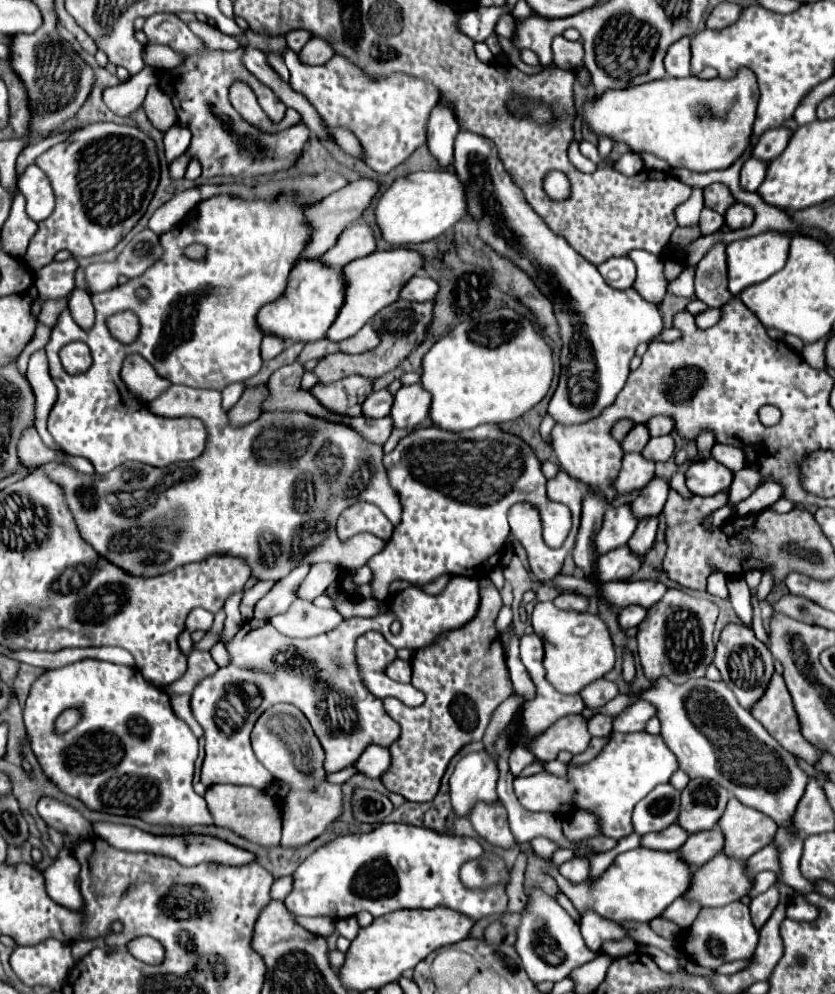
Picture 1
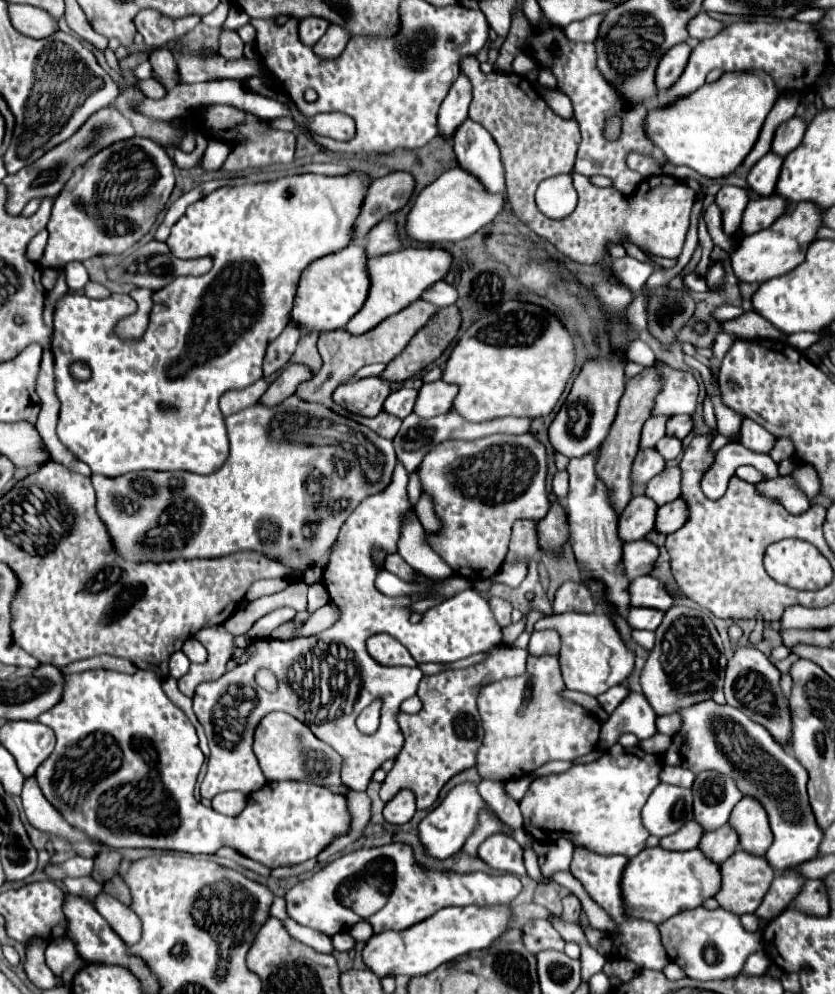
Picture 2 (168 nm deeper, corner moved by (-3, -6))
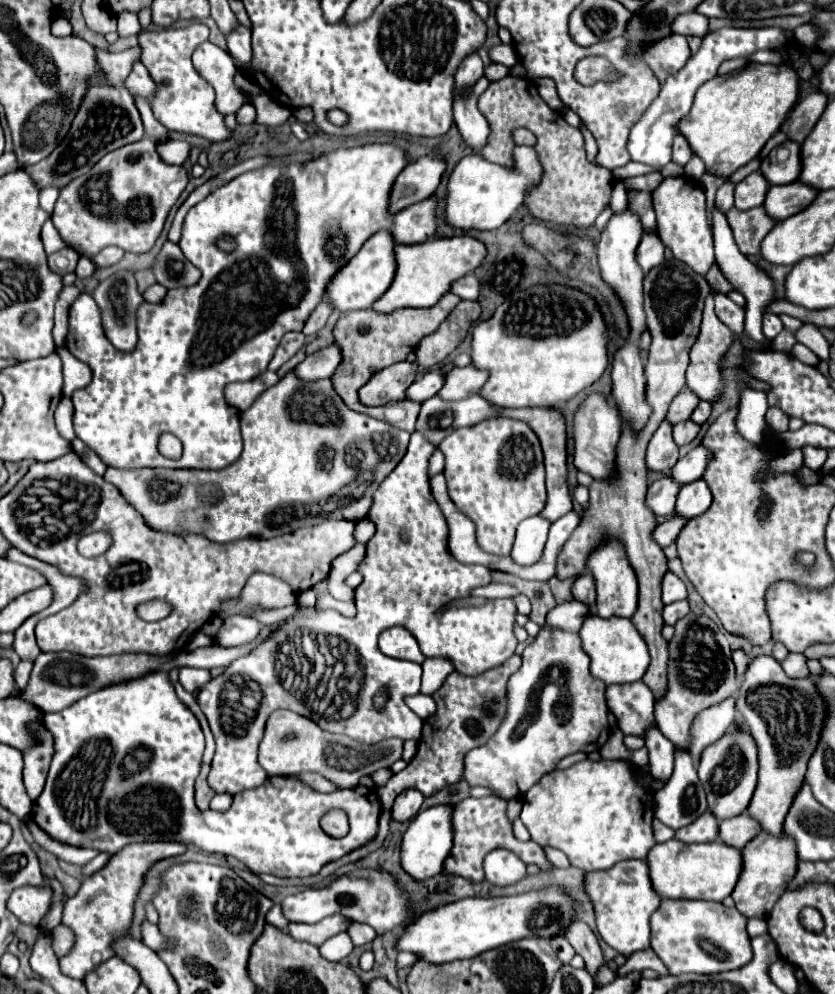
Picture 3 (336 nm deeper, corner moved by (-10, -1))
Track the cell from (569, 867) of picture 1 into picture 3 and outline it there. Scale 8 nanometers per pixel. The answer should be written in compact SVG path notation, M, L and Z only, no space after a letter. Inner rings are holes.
M574 922L564 930L564 936L572 944L578 956L584 958L584 966L588 968L588 974L596 974L600 966L604 966L604 954L602 948L594 936L594 932L584 922Z

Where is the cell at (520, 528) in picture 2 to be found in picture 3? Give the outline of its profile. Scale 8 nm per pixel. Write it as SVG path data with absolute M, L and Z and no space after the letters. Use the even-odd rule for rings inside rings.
M492 406L498 416L502 418L514 418L514 420L522 420L526 422L538 436L540 444L542 444L542 452L544 452L544 466L546 466L546 490L548 490L548 502L546 508L542 510L542 518L556 522L558 518L562 518L566 512L572 510L572 496L570 496L570 488L568 488L568 468L566 468L566 458L568 458L568 436L566 436L566 420L564 414L560 412L560 408L520 408L520 410L502 410Z

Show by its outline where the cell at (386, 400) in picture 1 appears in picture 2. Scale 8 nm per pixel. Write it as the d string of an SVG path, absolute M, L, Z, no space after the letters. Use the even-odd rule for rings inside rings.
M403 385L401 389L393 391L393 393L385 399L383 411L389 413L389 415L395 415L395 417L399 417L399 419L405 419L405 417L413 411L415 397L417 397L417 389Z

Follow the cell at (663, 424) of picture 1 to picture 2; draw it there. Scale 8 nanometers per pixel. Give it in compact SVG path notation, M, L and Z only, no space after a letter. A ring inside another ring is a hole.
M673 415L667 421L667 431L665 435L669 437L677 437L677 439L685 439L685 435L691 431L691 417L689 415Z

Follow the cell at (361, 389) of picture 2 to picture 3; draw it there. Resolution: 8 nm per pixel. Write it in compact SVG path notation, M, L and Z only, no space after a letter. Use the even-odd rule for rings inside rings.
M398 362L382 372L376 372L366 386L360 388L358 396L360 402L366 406L382 406L392 400L404 400L408 386L418 376L418 364L416 362Z

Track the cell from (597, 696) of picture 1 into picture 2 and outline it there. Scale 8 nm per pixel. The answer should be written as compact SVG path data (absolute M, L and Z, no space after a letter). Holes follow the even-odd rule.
M617 685L617 687L611 687L609 691L597 695L597 701L601 703L601 707L603 707L607 713L613 713L613 709L627 697L627 693L629 693L629 689Z

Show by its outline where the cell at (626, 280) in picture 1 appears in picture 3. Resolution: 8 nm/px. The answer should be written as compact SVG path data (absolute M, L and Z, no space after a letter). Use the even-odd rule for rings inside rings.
M658 230L644 232L638 252L636 252L636 258L638 258L638 264L642 266L644 272L650 272L654 266L664 262L664 244L658 236Z

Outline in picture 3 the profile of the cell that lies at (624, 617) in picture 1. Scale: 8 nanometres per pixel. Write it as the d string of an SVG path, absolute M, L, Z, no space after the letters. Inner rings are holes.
M680 600L680 602L674 602L674 604L664 606L662 616L664 616L664 622L666 622L666 624L676 624L676 620L684 618L688 612L690 612L688 600Z

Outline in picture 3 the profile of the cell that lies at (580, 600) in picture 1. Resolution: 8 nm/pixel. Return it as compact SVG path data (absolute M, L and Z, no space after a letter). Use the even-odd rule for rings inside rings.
M586 570L586 574L580 574L580 576L574 580L572 594L574 594L576 600L580 600L580 602L584 602L584 604L590 604L590 606L596 604L596 582L594 582L592 572Z

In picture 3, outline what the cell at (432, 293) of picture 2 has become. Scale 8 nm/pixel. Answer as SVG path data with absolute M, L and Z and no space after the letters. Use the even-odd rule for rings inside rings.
M468 274L452 284L452 292L464 300L476 300L480 294L480 280L474 274Z

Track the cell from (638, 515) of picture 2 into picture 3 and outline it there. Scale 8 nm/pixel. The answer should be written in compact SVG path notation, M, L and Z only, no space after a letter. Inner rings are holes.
M664 476L648 488L646 504L652 508L652 512L656 516L666 516L668 518L676 512L674 506L676 506L678 492L680 492L680 484L676 484L676 480L672 480L670 476Z

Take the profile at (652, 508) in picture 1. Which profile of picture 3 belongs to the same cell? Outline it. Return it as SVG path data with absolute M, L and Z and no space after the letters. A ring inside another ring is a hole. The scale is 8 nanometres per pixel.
M702 444L696 446L694 450L690 450L684 458L680 458L676 462L676 466L670 470L672 478L680 484L688 484L688 482L694 482L698 478L704 476L706 472L706 466L708 466L708 458L710 458L710 452L708 448L704 448Z

